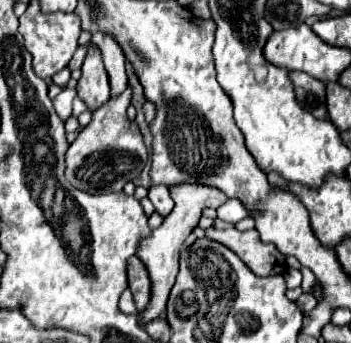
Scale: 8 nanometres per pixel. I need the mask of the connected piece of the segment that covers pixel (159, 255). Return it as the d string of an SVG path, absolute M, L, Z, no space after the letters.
M179 185L179 187L173 187L171 193L173 193L173 201L175 201L173 211L165 217L161 227L157 227L155 231L151 231L151 235L141 239L141 243L137 247L137 253L135 253L143 261L147 273L149 273L149 281L151 281L151 299L149 299L147 307L139 313L139 323L143 327L149 321L153 321L153 319L157 319L165 313L165 303L167 303L169 291L175 285L175 277L177 277L179 253L183 249L183 241L187 239L187 235L197 225L197 221L201 217L201 211L205 207L217 209L219 205L223 205L227 201L227 197L219 189L209 189L207 185Z

